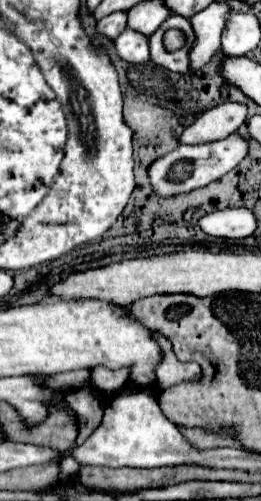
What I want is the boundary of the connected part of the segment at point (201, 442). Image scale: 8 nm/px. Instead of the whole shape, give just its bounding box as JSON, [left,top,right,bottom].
[180,429,236,449]

